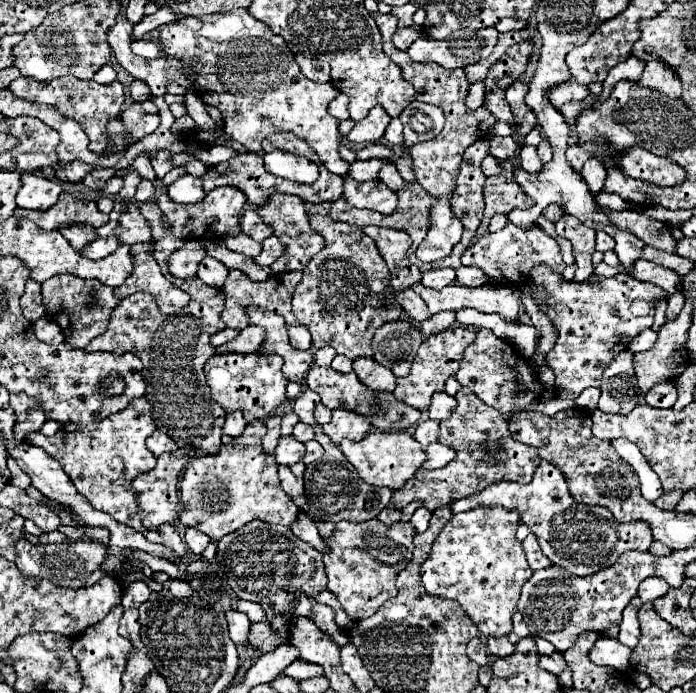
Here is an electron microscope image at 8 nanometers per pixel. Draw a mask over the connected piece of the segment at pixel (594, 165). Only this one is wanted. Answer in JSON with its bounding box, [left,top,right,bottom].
[581,159,607,193]

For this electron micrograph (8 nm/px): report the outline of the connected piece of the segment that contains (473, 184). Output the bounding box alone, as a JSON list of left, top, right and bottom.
[435,139,489,269]

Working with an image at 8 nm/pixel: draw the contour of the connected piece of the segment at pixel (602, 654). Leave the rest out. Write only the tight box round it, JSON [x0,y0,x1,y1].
[591,637,631,671]

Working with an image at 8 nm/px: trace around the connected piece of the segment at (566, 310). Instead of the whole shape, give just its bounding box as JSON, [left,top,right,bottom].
[529,265,667,399]

